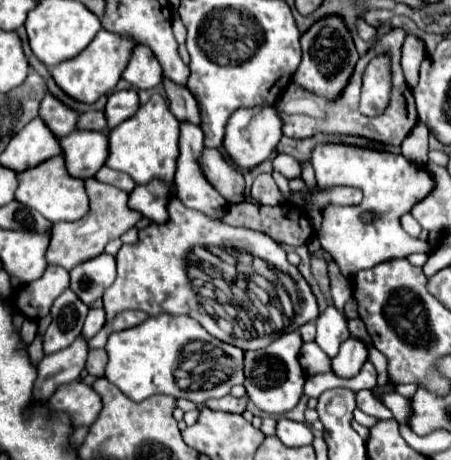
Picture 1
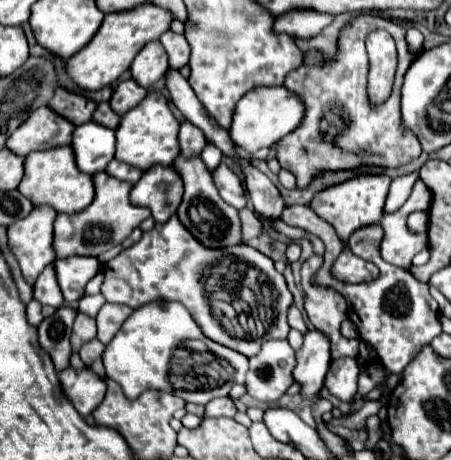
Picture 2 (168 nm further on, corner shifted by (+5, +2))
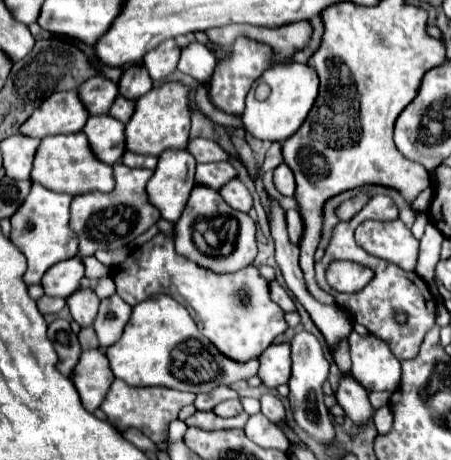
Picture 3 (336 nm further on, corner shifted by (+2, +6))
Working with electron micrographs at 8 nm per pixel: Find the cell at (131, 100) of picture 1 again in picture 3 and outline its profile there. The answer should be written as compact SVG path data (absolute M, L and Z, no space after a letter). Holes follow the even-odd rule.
M129 67L123 71L119 79L119 95L129 97L131 101L137 101L141 95L145 95L153 87L153 81L149 79L149 73L145 67Z

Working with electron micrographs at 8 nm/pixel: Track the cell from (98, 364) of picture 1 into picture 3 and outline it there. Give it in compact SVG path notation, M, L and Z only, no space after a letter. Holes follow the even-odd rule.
M91 327L87 329L81 329L79 333L79 343L81 343L81 349L97 349L99 347L99 341L97 341L97 335Z

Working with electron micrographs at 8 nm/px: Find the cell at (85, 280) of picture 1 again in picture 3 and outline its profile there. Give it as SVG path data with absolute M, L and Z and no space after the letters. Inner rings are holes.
M73 257L59 261L51 269L47 269L41 285L45 289L45 295L67 299L69 293L75 293L77 287L81 287L83 277L85 277L85 265L81 257Z

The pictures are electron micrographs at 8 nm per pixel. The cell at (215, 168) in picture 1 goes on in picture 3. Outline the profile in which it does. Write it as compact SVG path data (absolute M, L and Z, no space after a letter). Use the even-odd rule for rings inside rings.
M235 177L233 181L229 181L229 185L223 185L221 189L221 197L237 211L247 213L253 207L253 199L251 193L247 191L247 187L241 183L239 177Z

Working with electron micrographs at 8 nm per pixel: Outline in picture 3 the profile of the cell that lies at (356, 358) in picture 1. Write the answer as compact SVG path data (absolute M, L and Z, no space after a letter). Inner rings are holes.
M351 373L341 375L335 397L337 397L337 403L345 409L345 415L351 417L357 425L365 425L369 417L375 413L369 403L365 387Z

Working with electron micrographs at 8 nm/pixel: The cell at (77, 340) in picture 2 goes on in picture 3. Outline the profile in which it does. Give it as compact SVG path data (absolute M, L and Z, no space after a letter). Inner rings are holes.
M79 289L67 299L67 307L69 307L71 317L73 317L75 323L79 323L81 327L91 327L95 317L97 317L99 299L93 291Z

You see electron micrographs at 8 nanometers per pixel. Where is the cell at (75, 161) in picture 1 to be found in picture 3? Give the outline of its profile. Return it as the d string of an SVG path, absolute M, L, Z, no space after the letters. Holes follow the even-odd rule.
M97 115L97 117L87 119L83 133L87 135L93 155L103 163L113 165L125 153L123 129L125 125L113 119L111 115Z

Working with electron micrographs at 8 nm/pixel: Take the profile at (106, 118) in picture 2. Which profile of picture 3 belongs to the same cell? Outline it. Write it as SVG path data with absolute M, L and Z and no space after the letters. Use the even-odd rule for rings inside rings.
M117 97L115 103L109 109L109 115L115 117L115 119L119 119L121 123L127 123L131 119L133 111L135 111L135 103L133 101L129 103L129 99L125 99L125 97Z

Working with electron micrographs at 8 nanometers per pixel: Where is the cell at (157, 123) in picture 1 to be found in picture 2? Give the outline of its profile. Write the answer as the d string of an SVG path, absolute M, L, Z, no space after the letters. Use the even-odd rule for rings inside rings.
M152 91L134 109L130 109L130 113L126 113L122 117L122 125L116 129L116 159L130 163L144 171L150 169L150 165L154 165L154 163L169 166L180 153L179 129L180 123L172 115L166 97L162 93ZM136 145L144 145L144 149L140 151L138 163L136 163Z

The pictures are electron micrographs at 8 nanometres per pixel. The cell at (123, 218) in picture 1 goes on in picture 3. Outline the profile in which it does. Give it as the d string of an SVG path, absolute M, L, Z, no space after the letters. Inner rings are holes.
M123 163L113 165L115 189L109 193L83 193L73 197L71 203L71 229L79 237L79 255L87 257L99 249L119 249L133 243L135 237L145 233L159 219L159 211L149 203L145 183L153 171L129 169Z

